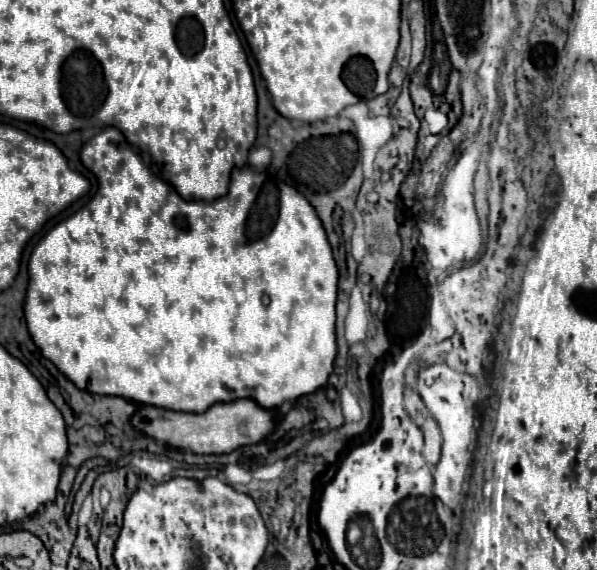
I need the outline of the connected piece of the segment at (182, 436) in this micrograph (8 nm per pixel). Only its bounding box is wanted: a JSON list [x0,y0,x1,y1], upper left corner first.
[130,400,274,454]

